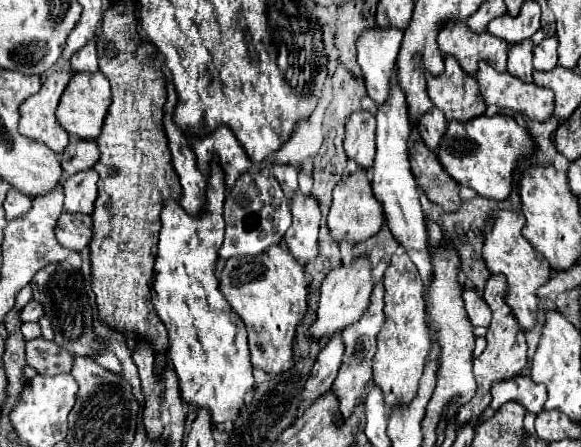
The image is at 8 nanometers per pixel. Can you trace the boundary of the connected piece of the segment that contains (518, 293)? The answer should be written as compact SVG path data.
M498 209L496 217L492 217L484 231L484 247L482 257L492 275L504 275L506 277L506 303L512 309L512 315L520 323L520 327L534 327L536 325L536 311L538 311L538 297L534 295L536 289L548 281L550 267L544 263L544 257L522 237L524 217L522 213L510 211L510 209Z

